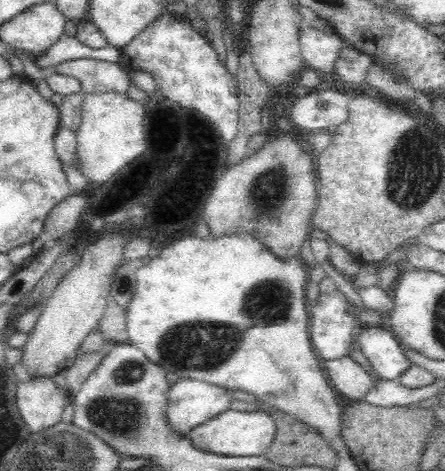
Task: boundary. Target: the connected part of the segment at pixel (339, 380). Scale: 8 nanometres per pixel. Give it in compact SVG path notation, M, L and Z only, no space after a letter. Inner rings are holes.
M350 354L336 360L325 361L323 365L328 370L333 386L348 398L361 400L373 387L370 374L356 363Z

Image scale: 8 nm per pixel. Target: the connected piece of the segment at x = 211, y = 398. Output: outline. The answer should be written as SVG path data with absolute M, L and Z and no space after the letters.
M192 378L178 379L167 392L165 420L180 436L228 410L229 390Z

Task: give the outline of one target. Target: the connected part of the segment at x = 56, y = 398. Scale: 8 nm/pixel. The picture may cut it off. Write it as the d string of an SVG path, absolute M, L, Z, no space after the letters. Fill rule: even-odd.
M34 376L17 381L15 405L29 431L35 433L60 422L68 397L56 379Z

